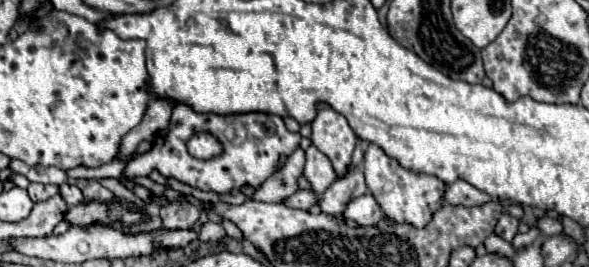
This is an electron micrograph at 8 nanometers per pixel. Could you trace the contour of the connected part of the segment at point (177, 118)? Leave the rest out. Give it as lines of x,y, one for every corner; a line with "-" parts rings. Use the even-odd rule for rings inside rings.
176,105
172,109
172,117
166,129
158,131
152,143
152,149
146,155
132,159
124,171
122,179
126,189
134,189
136,177
150,175
152,169
160,171
164,177
174,177
186,185
198,187
202,191
214,193
230,193
230,189
240,189
244,185
260,187
272,173
282,169
286,159
298,149
300,133
290,133
278,115
266,113
246,113
246,115
214,115
214,113
194,113
186,105
-
208,131
214,133
222,145
222,157
214,157
210,161
198,161
186,153
186,137
190,133

